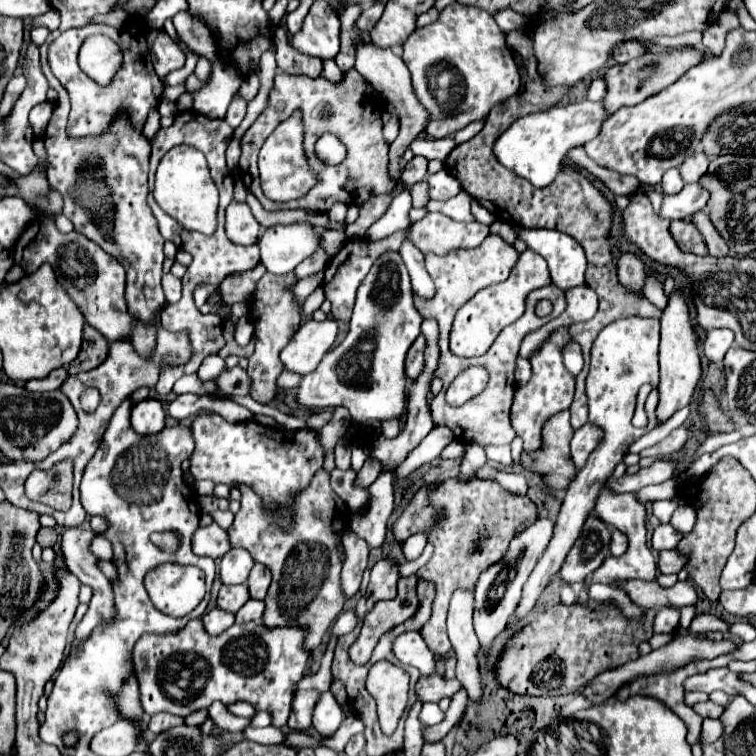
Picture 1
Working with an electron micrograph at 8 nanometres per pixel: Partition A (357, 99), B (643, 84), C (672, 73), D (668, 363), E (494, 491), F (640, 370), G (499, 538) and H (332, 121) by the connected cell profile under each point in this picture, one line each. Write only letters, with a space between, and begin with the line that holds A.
A H
B C
D
E G
F

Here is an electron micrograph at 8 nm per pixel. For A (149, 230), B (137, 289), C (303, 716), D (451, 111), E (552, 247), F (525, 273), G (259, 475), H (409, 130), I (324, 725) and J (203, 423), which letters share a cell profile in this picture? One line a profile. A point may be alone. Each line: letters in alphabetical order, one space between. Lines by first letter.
A B
C
D
E
F
G J
H
I

